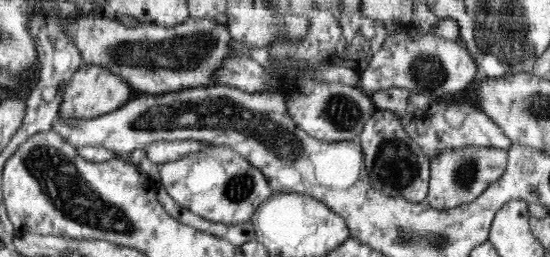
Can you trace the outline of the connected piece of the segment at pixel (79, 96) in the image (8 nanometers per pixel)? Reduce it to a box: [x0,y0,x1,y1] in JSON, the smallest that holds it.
[59,66,131,122]

